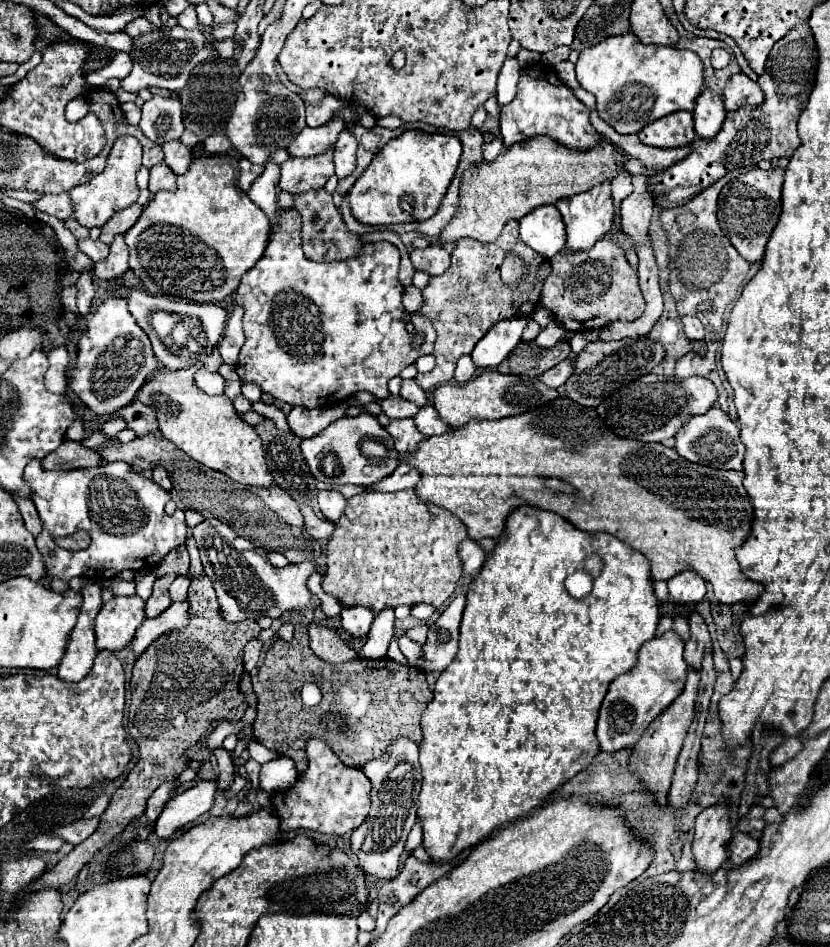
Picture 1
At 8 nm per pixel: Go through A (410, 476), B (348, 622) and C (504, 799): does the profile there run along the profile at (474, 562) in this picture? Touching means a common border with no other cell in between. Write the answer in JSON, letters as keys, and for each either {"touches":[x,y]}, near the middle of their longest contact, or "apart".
{"A":"apart","B":"apart","C":{"touches":[482,565]}}

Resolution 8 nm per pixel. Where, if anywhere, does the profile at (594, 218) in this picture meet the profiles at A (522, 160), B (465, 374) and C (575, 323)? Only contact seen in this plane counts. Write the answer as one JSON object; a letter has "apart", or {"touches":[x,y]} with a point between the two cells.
{"A":{"touches":[581,191]},"B":"apart","C":{"touches":[586,249]}}

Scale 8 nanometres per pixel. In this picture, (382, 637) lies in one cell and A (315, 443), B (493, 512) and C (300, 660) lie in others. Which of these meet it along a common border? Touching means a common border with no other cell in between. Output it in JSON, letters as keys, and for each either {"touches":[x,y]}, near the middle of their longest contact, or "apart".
{"A":"apart","B":"apart","C":{"touches":[373,658]}}

